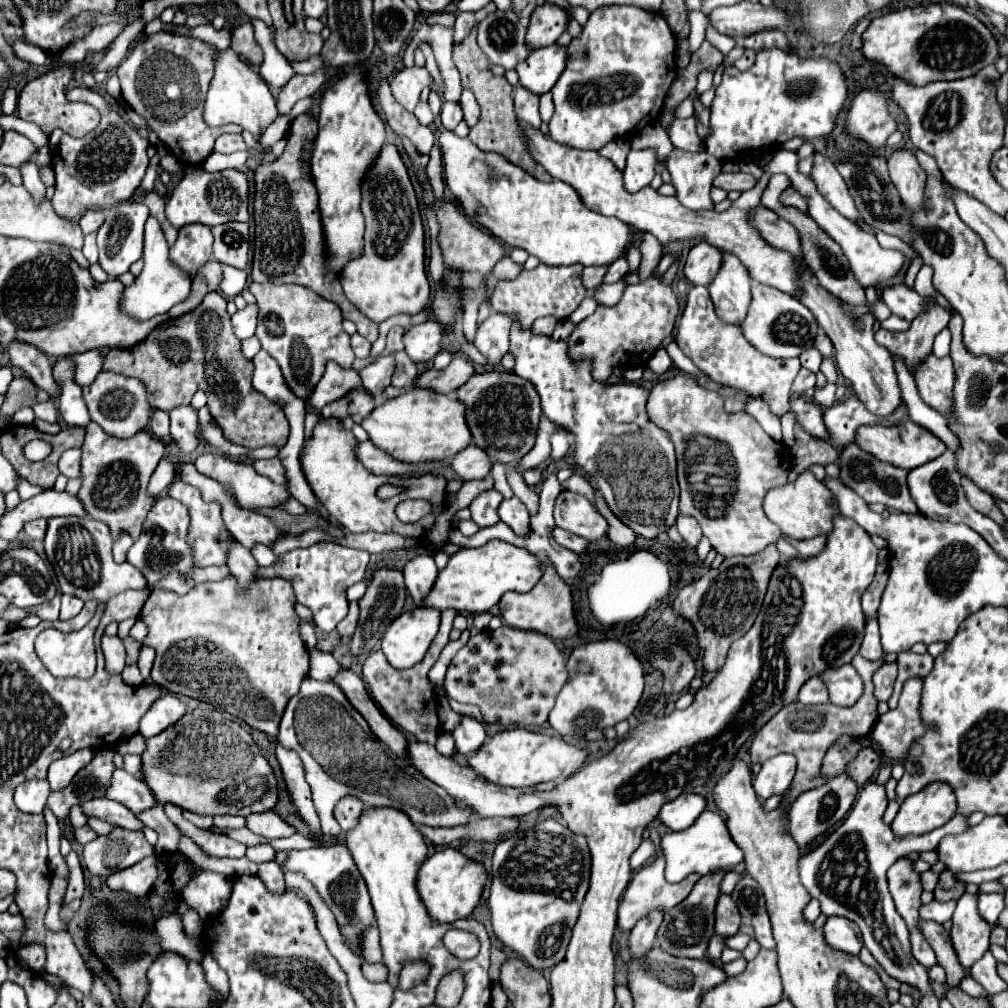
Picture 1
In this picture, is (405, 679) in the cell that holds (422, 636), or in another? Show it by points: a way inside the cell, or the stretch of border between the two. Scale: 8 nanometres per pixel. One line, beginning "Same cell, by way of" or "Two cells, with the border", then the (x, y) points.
Two cells, with the border (380, 647), (383, 654), (387, 657), (387, 662), (393, 668), (407, 669), (418, 664), (430, 650), (431, 644), (437, 635), (441, 611)

